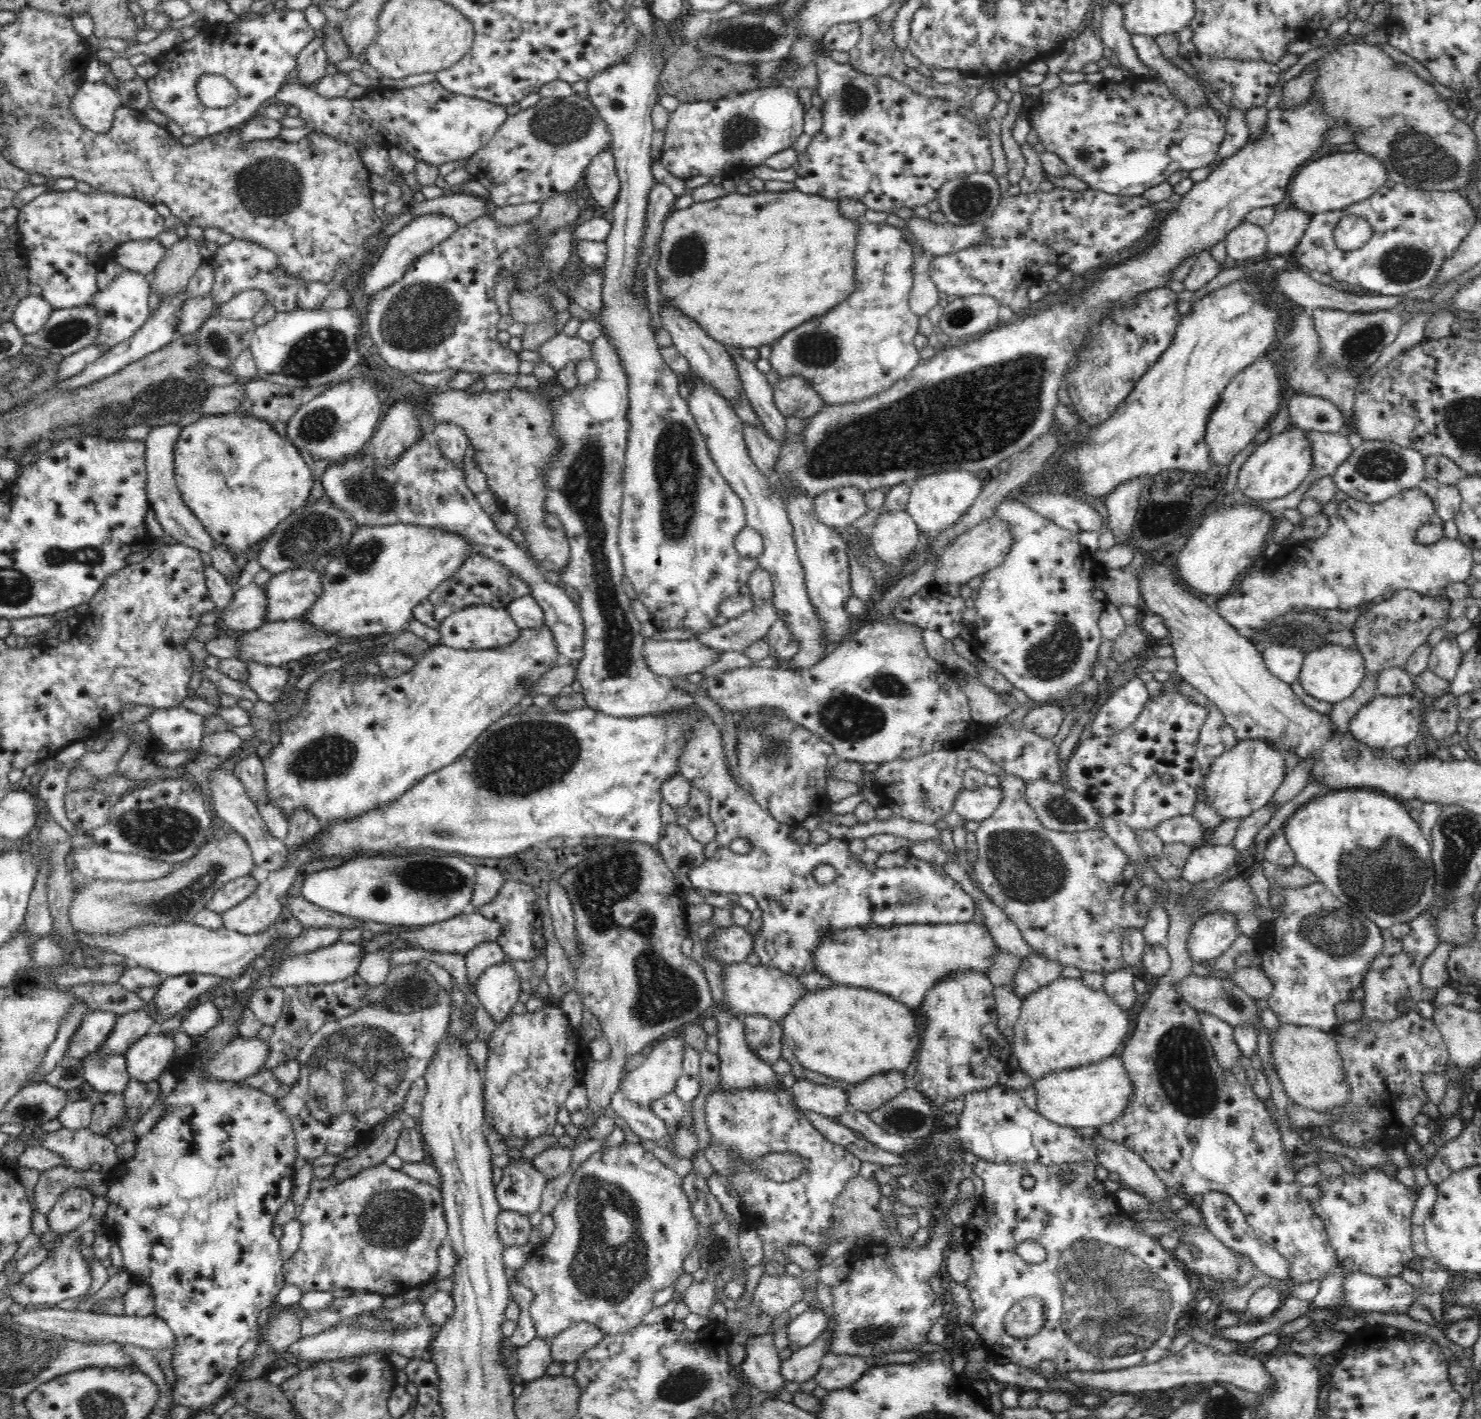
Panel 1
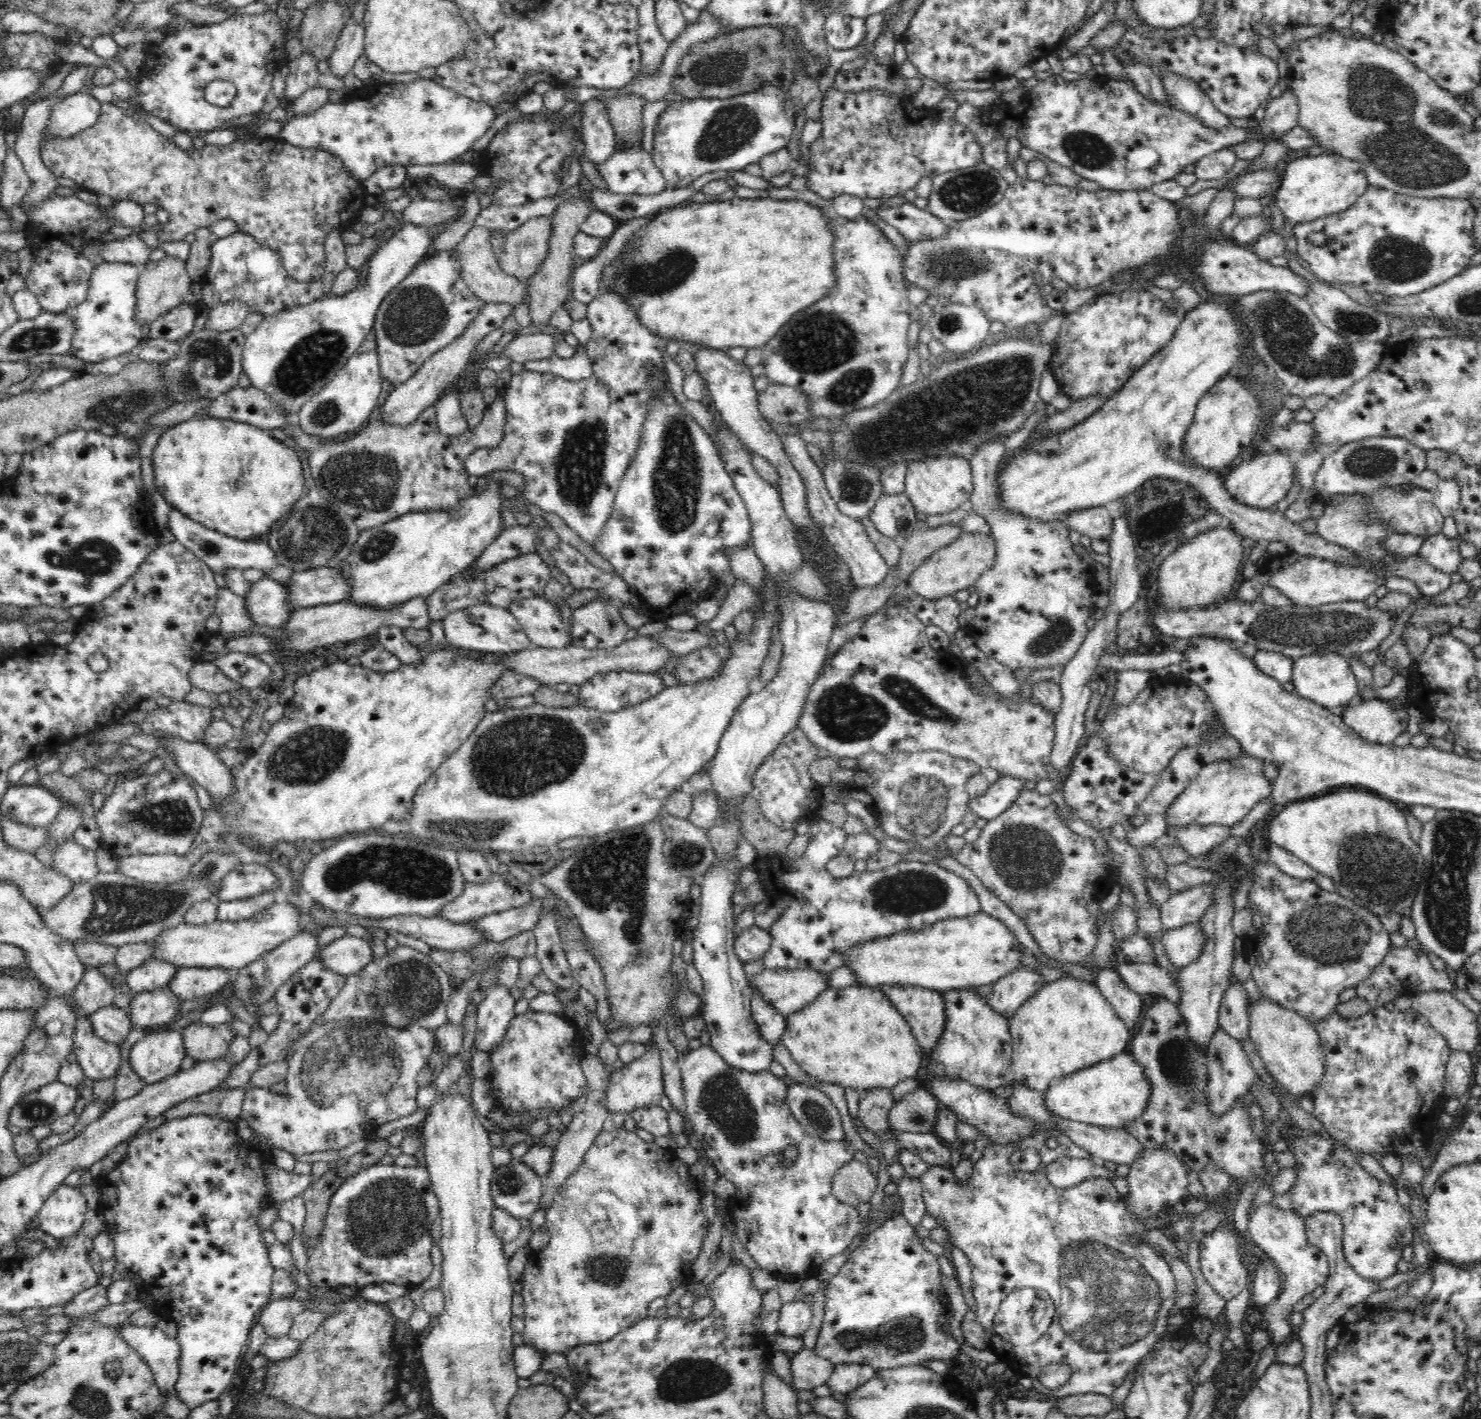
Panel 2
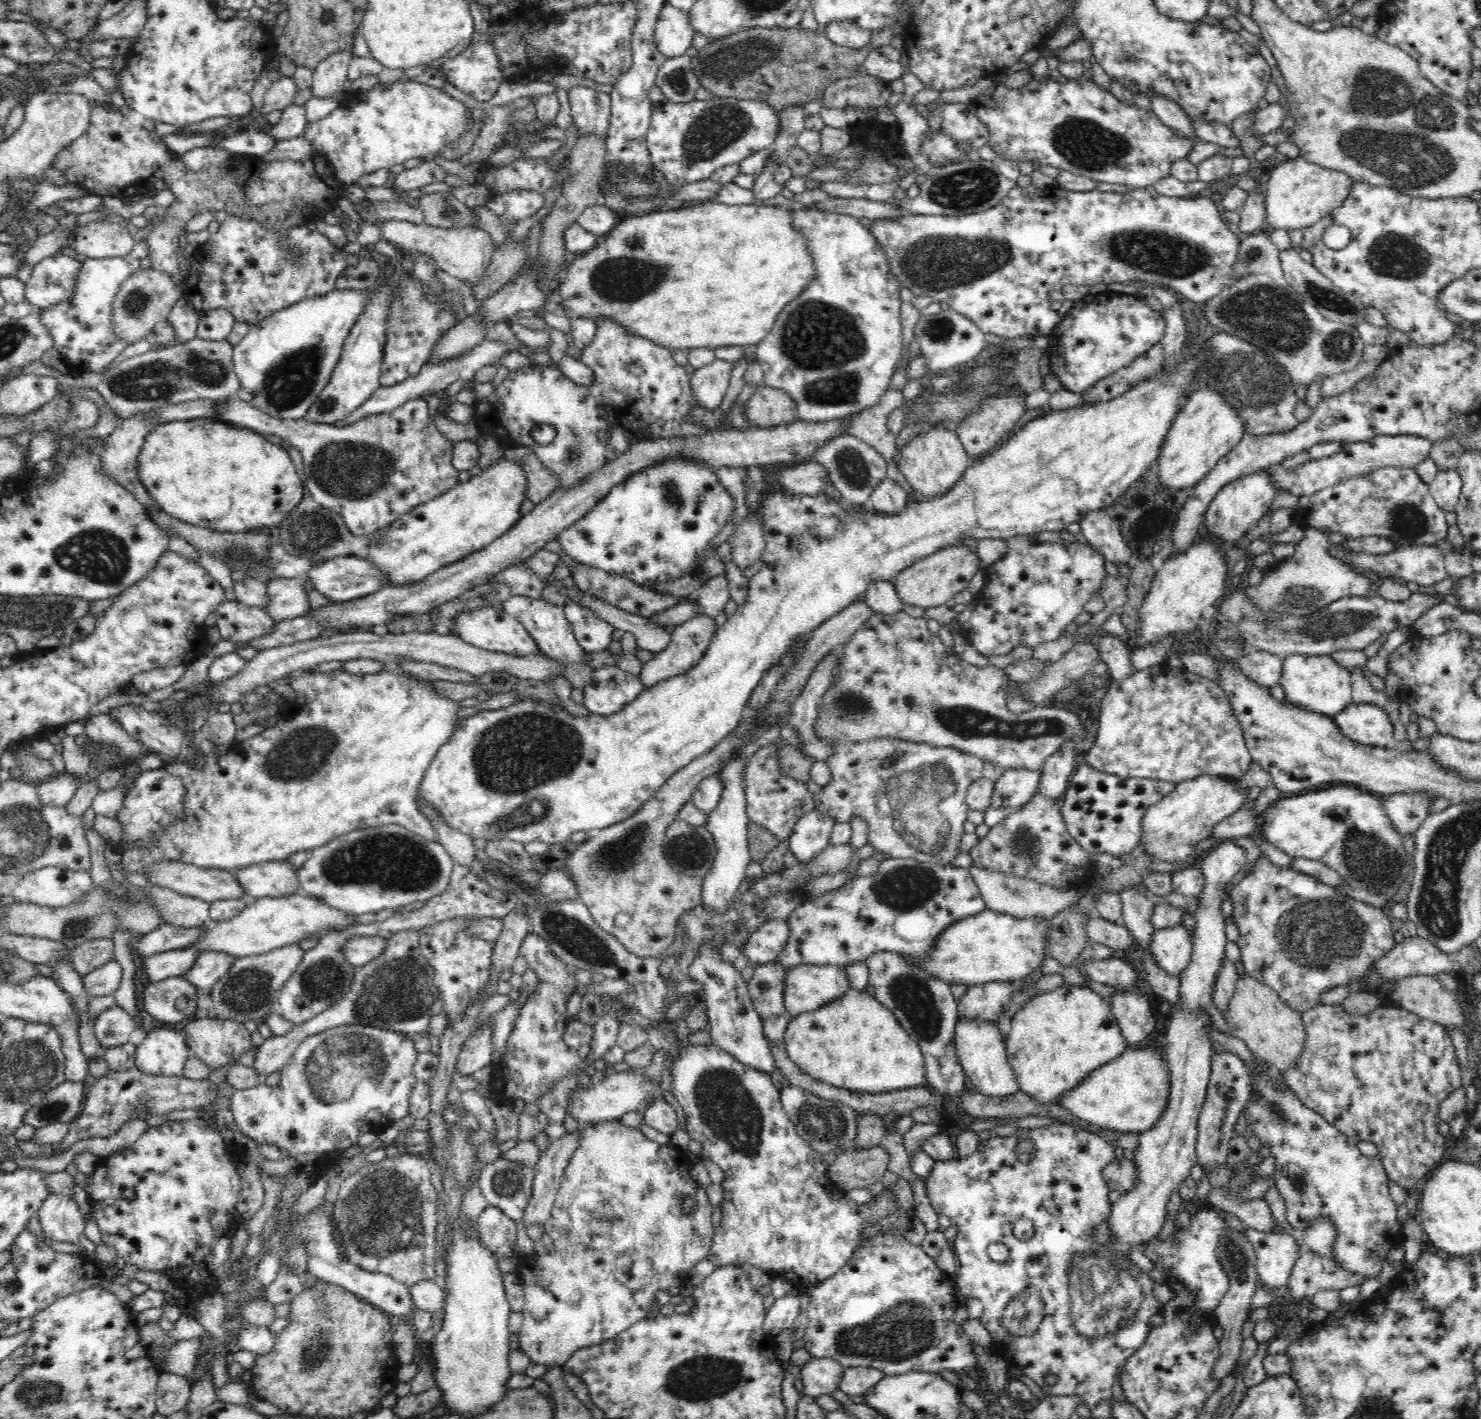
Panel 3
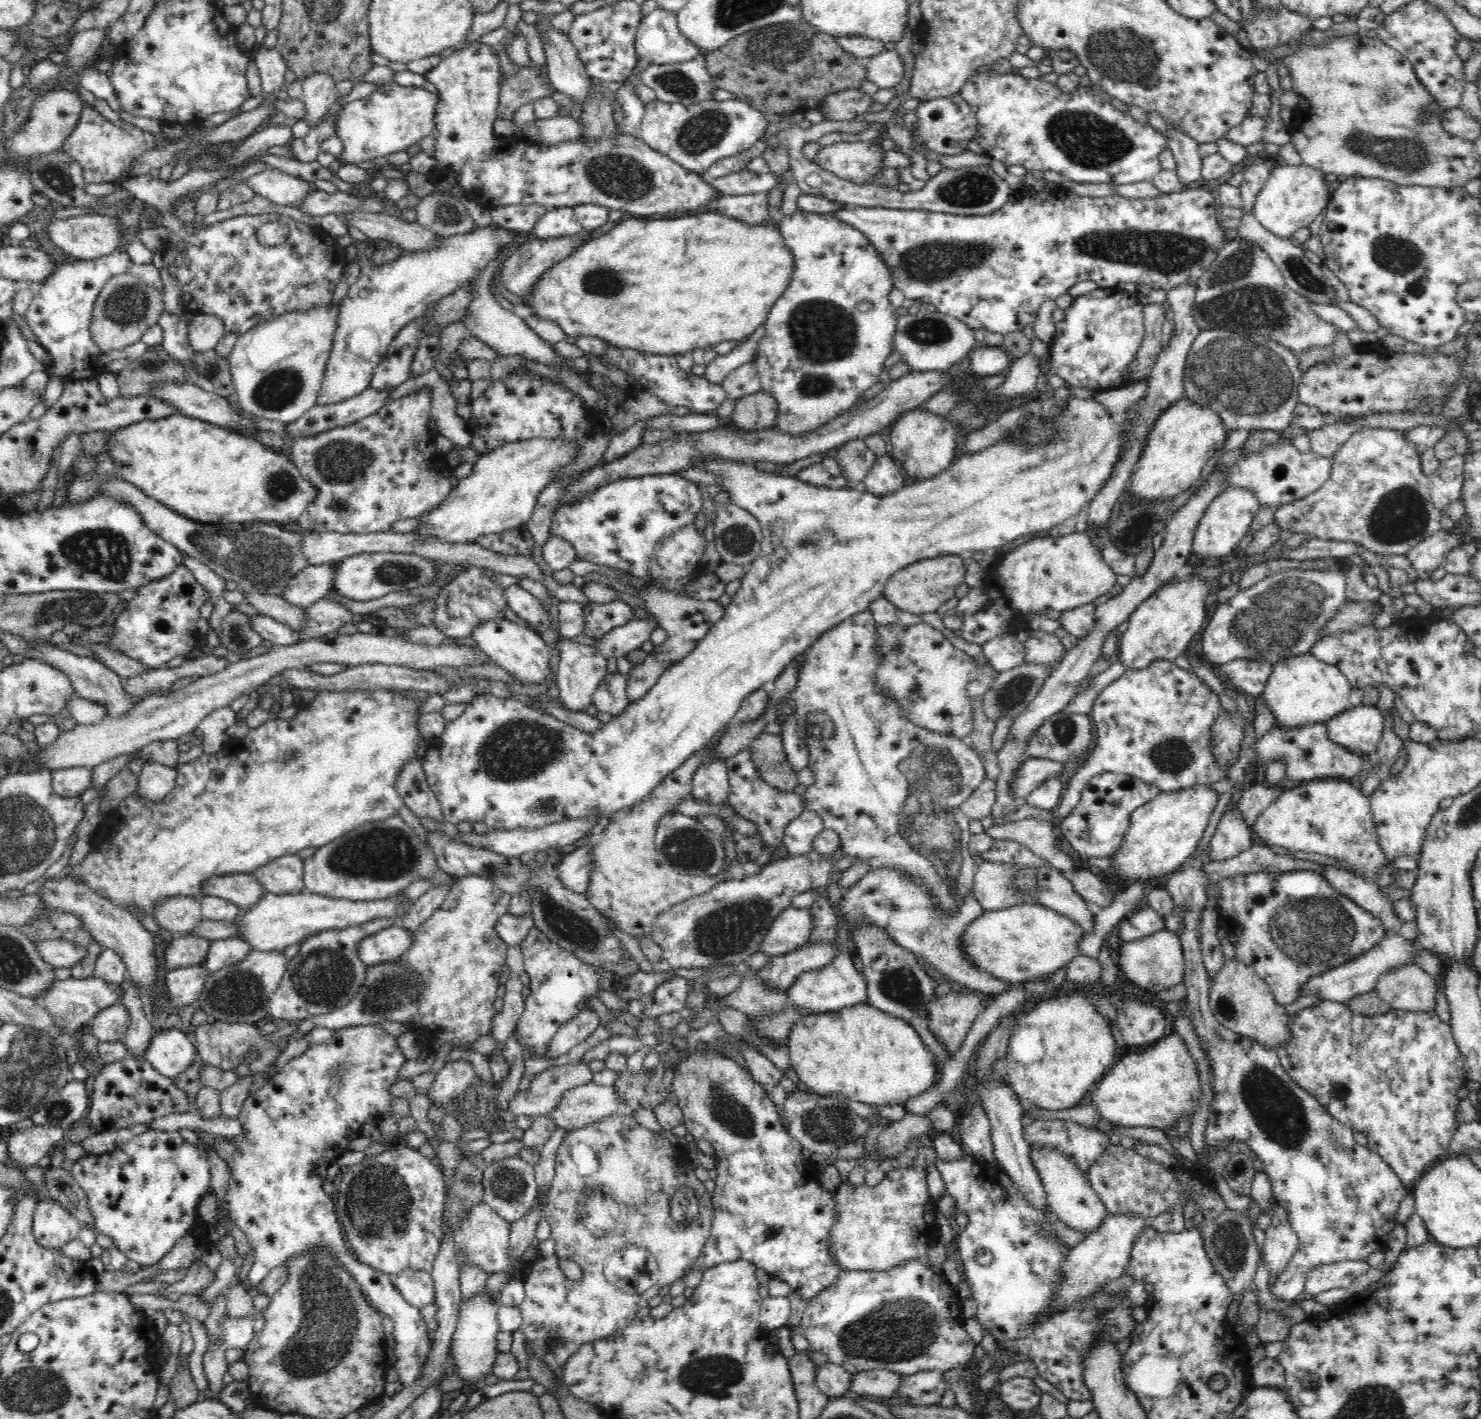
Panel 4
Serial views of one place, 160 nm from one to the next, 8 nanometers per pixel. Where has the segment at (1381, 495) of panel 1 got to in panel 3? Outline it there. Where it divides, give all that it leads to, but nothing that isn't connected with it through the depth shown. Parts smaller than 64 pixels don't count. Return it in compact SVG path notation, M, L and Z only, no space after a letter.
M1400 434L1398 436L1375 436L1374 438L1360 441L1344 443L1342 448L1332 456L1318 460L1307 461L1294 471L1294 469L1284 470L1281 464L1266 469L1270 473L1272 485L1278 490L1286 490L1294 496L1310 496L1323 488L1330 488L1340 484L1342 480L1350 480L1354 476L1364 476L1370 474L1378 468L1393 466L1394 468L1415 468L1420 462L1429 456L1433 443L1421 436L1410 436Z

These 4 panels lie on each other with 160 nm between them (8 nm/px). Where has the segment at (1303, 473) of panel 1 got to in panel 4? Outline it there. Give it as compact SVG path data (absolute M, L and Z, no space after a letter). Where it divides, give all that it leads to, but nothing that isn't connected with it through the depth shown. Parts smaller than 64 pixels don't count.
M1226 487L1224 492L1212 499L1204 517L1201 519L1194 534L1192 554L1208 560L1210 558L1220 559L1233 553L1242 539L1250 534L1254 516L1260 508L1260 503L1258 503L1254 491L1242 487Z

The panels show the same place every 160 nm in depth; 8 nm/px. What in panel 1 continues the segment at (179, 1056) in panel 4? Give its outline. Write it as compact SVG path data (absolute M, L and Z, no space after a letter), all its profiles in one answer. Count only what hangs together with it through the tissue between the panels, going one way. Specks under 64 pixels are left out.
M146 1034L125 1053L127 1072L132 1079L157 1080L175 1057L174 1038L165 1034Z

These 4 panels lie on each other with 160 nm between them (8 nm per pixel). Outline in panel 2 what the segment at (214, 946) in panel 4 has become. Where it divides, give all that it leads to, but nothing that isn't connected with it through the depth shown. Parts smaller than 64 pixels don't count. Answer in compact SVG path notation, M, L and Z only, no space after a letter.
M179 968L166 987L178 997L180 1003L196 1001L222 991L234 973L225 968Z

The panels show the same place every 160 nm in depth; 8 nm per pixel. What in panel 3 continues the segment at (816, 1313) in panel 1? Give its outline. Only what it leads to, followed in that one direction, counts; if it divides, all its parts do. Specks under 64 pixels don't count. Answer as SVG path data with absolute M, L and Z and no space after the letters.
M798 1293L785 1295L776 1299L775 1303L767 1310L763 1327L771 1335L777 1335L782 1330L792 1327L800 1315L800 1299Z

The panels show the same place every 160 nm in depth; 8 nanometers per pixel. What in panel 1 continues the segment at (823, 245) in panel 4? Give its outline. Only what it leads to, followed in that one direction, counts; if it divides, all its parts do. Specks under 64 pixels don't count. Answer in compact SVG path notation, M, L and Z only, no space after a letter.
M861 220L861 223L858 226L858 244L854 248L854 259L856 259L856 276L854 276L854 283L856 283L856 288L854 292L850 294L850 298L845 300L832 308L830 312L826 312L824 316L820 318L814 318L794 330L790 330L786 336L782 336L780 340L776 340L771 344L770 352L770 364L772 368L778 372L781 377L789 377L792 375L800 375L818 391L818 394L822 399L824 399L824 404L846 404L851 402L856 402L862 400L866 397L871 397L885 391L892 386L894 383L897 383L898 380L908 376L915 366L918 366L920 360L920 351L916 349L914 345L914 336L918 334L918 321L919 317L912 312L910 309L910 290L912 290L912 284L914 282L914 273L912 273L912 268L914 268L914 251L912 251L912 245L906 241L904 232L902 229L892 226L888 223L869 223L867 220Z

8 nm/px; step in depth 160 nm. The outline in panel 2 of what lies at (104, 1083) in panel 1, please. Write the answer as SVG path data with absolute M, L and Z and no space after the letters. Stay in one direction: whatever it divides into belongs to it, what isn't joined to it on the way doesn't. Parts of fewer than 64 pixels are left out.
M79 1015L76 1031L73 1052L84 1075L94 1083L102 1079L115 1079L123 1064L120 1046L98 1038L90 1017Z

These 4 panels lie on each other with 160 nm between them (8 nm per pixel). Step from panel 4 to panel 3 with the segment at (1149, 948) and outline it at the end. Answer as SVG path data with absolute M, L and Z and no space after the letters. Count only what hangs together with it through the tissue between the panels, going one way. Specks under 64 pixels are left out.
M1182 925L1156 930L1150 942L1150 953L1156 963L1175 977L1188 966L1192 951L1192 937Z

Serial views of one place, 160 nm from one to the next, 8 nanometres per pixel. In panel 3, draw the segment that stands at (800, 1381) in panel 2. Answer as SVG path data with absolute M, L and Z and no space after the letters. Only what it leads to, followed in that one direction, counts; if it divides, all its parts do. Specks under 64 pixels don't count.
M811 1357L801 1367L802 1394L818 1397L821 1394L832 1394L839 1388L844 1367L834 1359Z

